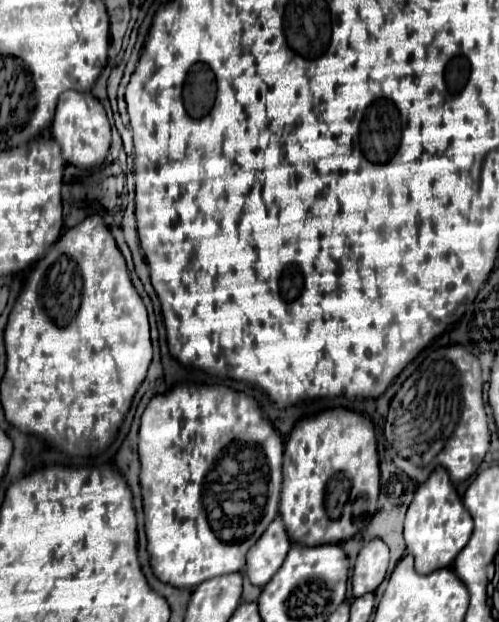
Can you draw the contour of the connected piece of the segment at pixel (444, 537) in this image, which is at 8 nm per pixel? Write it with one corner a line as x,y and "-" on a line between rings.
437,466
437,470
433,470
433,474
415,490
413,502
405,518
405,542
407,552
415,558
415,570
419,574
431,574
433,570
447,568
465,548
471,538
471,532
471,514
465,510
447,470
443,466

